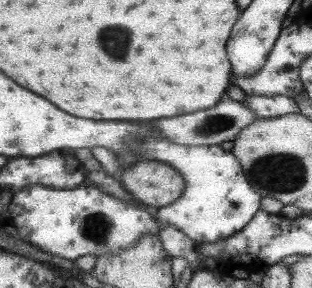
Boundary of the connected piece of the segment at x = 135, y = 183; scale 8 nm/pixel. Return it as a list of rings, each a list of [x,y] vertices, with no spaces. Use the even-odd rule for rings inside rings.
[[[142,159],[124,169],[122,187],[144,206],[172,205],[185,192],[185,179],[166,162]]]

